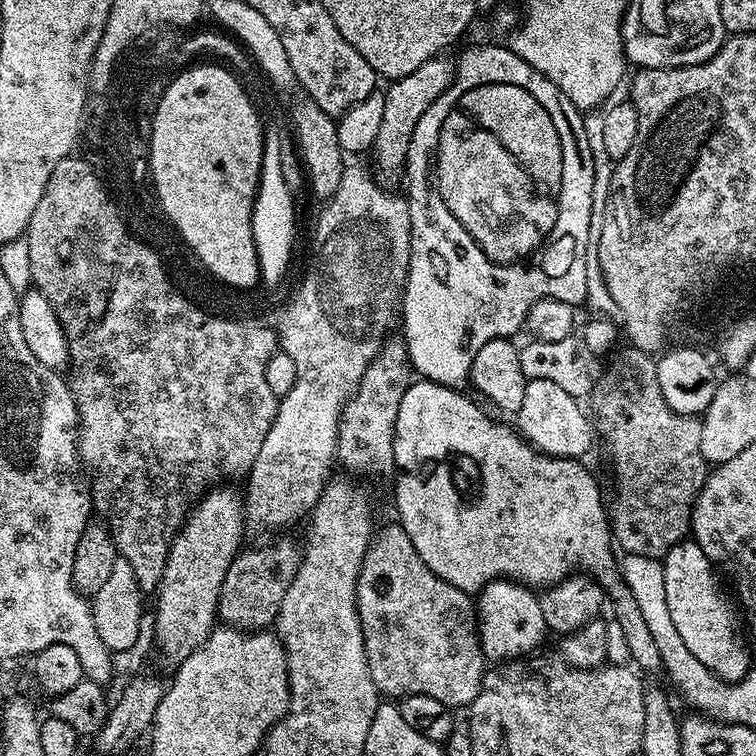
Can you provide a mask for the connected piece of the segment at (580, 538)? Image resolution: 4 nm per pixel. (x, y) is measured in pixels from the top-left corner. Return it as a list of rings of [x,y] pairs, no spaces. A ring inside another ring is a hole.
[[[420,378],[408,387],[406,394],[402,394],[402,406],[398,406],[398,422],[394,434],[396,512],[400,515],[397,516],[398,523],[406,530],[410,542],[414,542],[414,550],[418,550],[418,558],[422,558],[422,562],[426,562],[426,566],[430,570],[434,570],[434,574],[438,578],[450,582],[450,586],[458,586],[458,590],[469,594],[479,593],[480,589],[485,588],[492,580],[501,578],[515,580],[517,584],[525,586],[537,586],[536,584],[551,586],[557,584],[560,580],[565,580],[566,577],[573,575],[577,570],[583,569],[587,575],[598,581],[601,588],[611,599],[612,596],[616,599],[616,614],[614,616],[620,622],[622,633],[631,648],[631,663],[641,673],[659,673],[663,666],[662,657],[658,654],[657,643],[654,642],[645,619],[642,618],[637,599],[634,598],[630,592],[630,587],[627,586],[621,576],[621,569],[618,567],[618,556],[614,551],[610,516],[606,511],[606,504],[600,501],[600,488],[596,485],[595,478],[580,465],[583,463],[579,459],[545,454],[533,448],[523,436],[513,431],[511,427],[508,427],[508,429],[503,428],[500,424],[495,424],[470,397],[463,396],[462,393],[463,391],[447,388],[445,384],[435,384],[433,380]]]

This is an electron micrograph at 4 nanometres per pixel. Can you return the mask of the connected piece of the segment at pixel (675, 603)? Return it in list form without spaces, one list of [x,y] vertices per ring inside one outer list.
[[[685,538],[663,556],[662,563],[667,609],[670,610],[671,621],[674,622],[679,636],[686,642],[690,653],[722,680],[743,679],[750,671],[747,644],[749,641],[742,631],[742,620],[737,609],[734,604],[732,609],[727,594],[720,589],[720,584],[716,581],[718,572],[710,558],[702,554],[695,540]]]

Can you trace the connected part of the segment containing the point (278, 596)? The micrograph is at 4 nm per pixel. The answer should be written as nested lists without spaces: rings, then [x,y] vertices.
[[[280,534],[269,544],[260,544],[257,548],[245,547],[230,562],[230,570],[226,570],[226,582],[222,582],[222,594],[218,616],[227,627],[238,628],[241,632],[259,632],[268,630],[276,623],[278,610],[282,610],[282,598],[286,598],[286,590],[290,582],[294,582],[294,574],[298,574],[302,548],[290,537]]]

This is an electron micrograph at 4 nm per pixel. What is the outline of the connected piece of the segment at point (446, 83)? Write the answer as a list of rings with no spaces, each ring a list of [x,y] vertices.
[[[441,54],[422,62],[418,70],[406,74],[406,78],[398,78],[387,85],[382,106],[382,126],[378,126],[378,138],[374,138],[370,149],[370,157],[376,163],[374,175],[381,185],[392,186],[396,179],[401,179],[406,168],[410,138],[414,138],[414,126],[426,110],[430,110],[433,102],[452,84],[456,76],[456,60]]]

